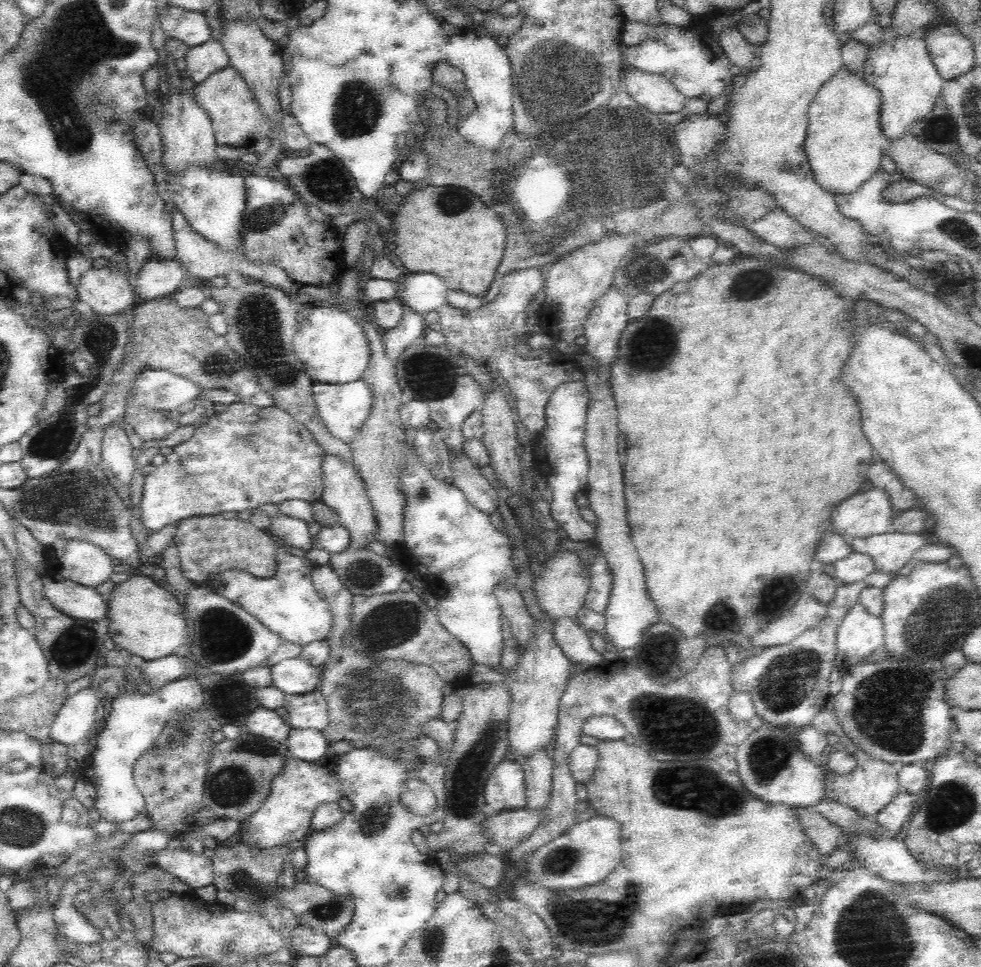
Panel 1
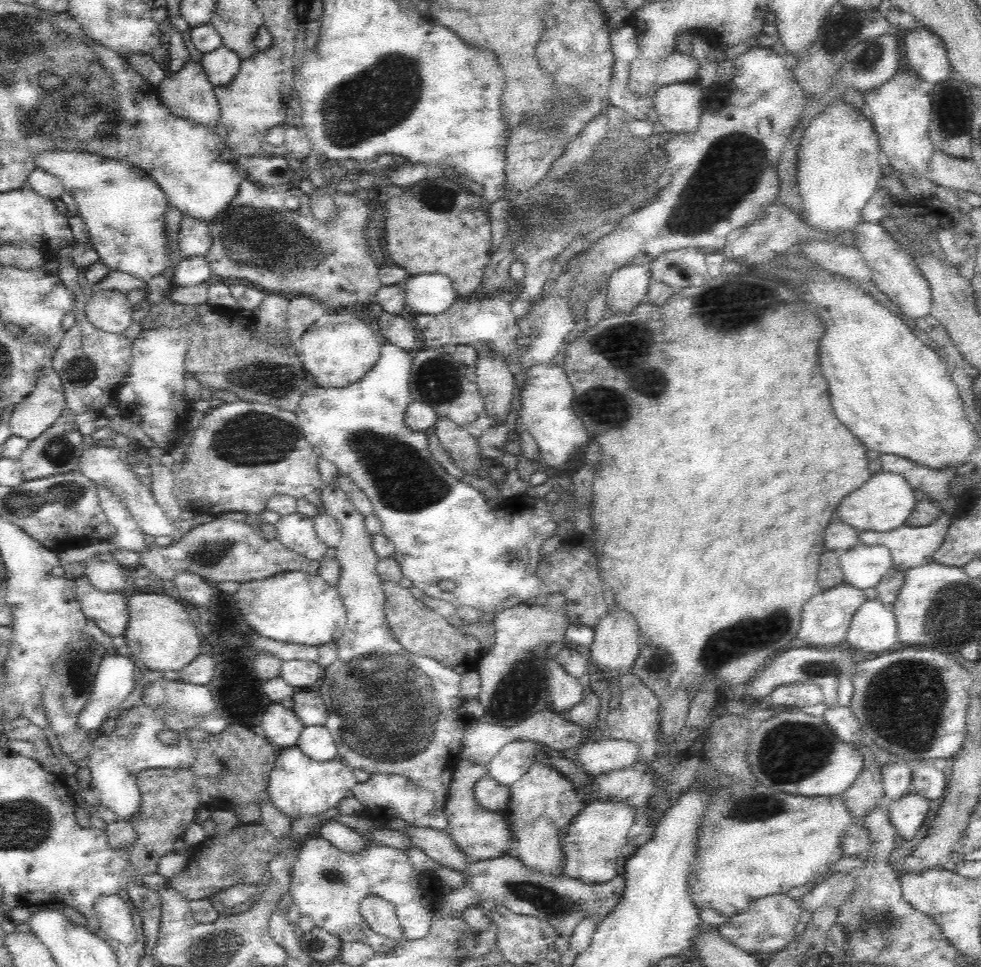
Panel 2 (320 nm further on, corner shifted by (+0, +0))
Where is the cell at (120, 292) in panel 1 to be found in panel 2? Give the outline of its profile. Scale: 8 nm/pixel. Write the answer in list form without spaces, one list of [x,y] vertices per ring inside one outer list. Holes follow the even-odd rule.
[[[98,290],[91,293],[92,296],[85,302],[84,307],[88,321],[96,329],[106,333],[123,333],[133,323],[133,305],[128,300],[128,297],[126,297],[127,294],[123,294],[118,290]]]

